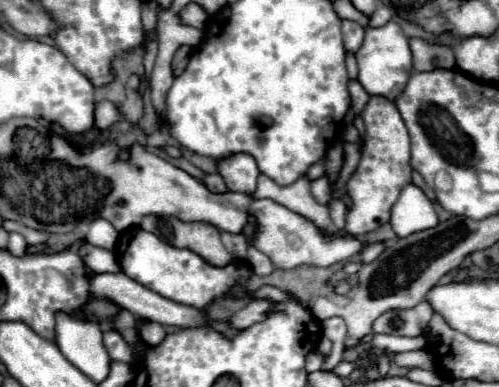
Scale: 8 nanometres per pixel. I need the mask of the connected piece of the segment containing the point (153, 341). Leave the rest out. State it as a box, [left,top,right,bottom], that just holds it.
[140,322,166,346]

